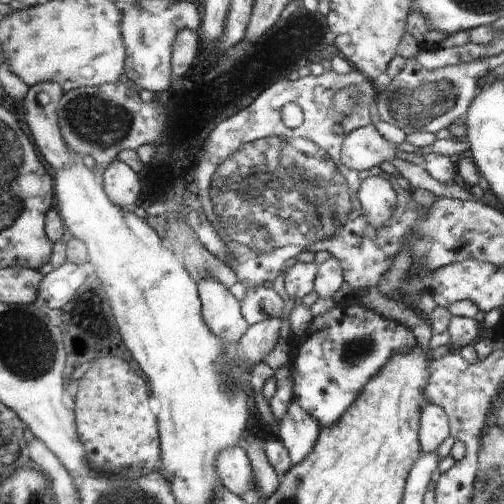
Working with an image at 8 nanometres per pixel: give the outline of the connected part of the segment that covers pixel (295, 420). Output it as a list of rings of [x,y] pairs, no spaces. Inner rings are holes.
[[[292,399],[284,418],[274,429],[282,445],[288,450],[291,464],[296,466],[311,455],[319,439],[321,426],[308,412],[302,412],[300,404]]]

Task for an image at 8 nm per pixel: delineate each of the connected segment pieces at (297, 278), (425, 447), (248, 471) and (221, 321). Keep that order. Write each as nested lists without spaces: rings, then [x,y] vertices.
[[[291,261],[284,274],[286,275],[284,276],[284,286],[288,296],[294,300],[302,300],[314,288],[317,265],[312,262],[304,264],[299,261]]]
[[[428,404],[420,414],[421,453],[435,452],[449,434],[448,418],[440,406]]]
[[[243,445],[224,448],[216,458],[216,474],[222,487],[242,497],[253,488],[253,467]]]
[[[212,276],[202,278],[198,286],[203,320],[212,334],[226,342],[239,342],[249,328],[240,300]]]

